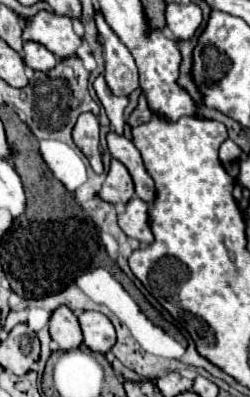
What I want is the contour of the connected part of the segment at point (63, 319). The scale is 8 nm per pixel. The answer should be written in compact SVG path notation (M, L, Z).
M59 306L49 320L49 334L57 342L61 350L71 350L77 348L83 342L83 334L77 322L77 316L67 308Z

